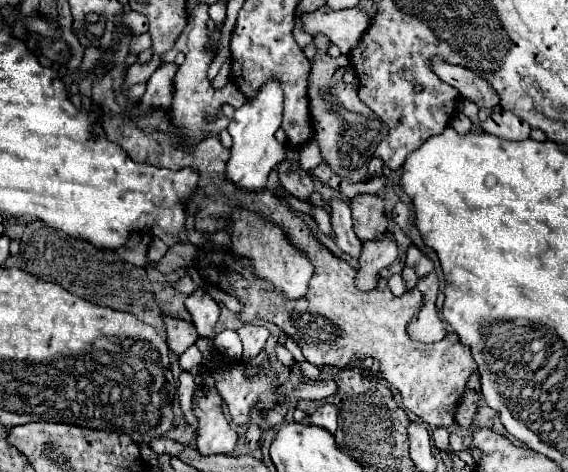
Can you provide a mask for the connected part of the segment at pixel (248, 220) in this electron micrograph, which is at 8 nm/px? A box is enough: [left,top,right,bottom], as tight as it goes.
[231,207,313,299]

